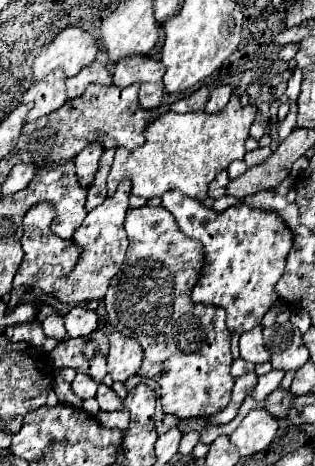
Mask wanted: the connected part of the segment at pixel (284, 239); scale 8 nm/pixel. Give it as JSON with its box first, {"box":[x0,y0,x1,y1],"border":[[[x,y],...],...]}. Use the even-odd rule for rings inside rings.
{"box":[161,191,291,333],"border":[[[169,191],[167,195],[163,195],[161,205],[169,213],[173,213],[183,233],[187,233],[187,237],[191,239],[199,239],[205,249],[205,265],[203,265],[199,283],[191,291],[191,299],[195,303],[223,307],[227,311],[227,329],[231,333],[243,333],[259,325],[267,309],[279,299],[275,295],[275,283],[281,279],[285,271],[285,259],[291,249],[291,231],[287,229],[287,225],[277,217],[277,213],[263,211],[263,209],[251,209],[245,203],[229,207],[223,213],[215,213],[213,209],[207,209],[201,201],[185,197],[179,191]]]}

